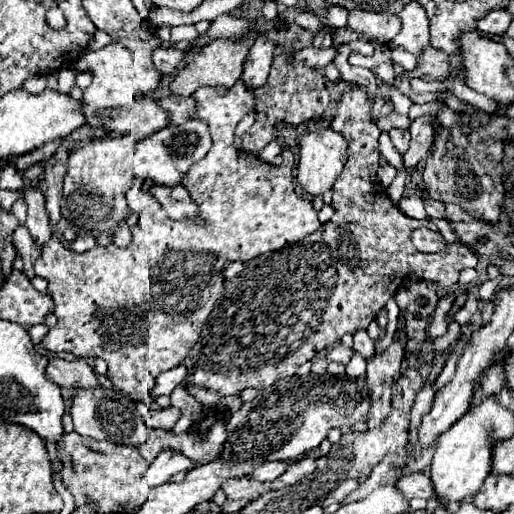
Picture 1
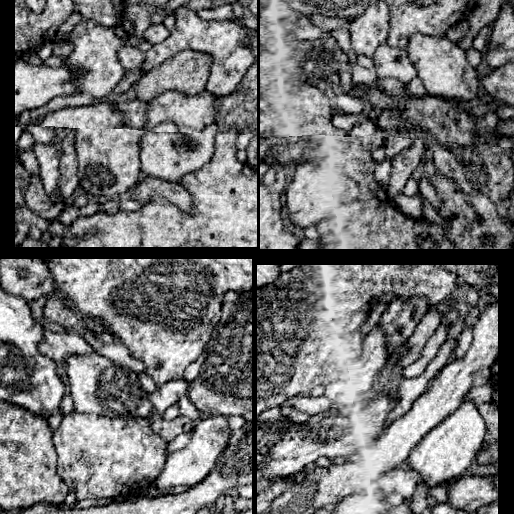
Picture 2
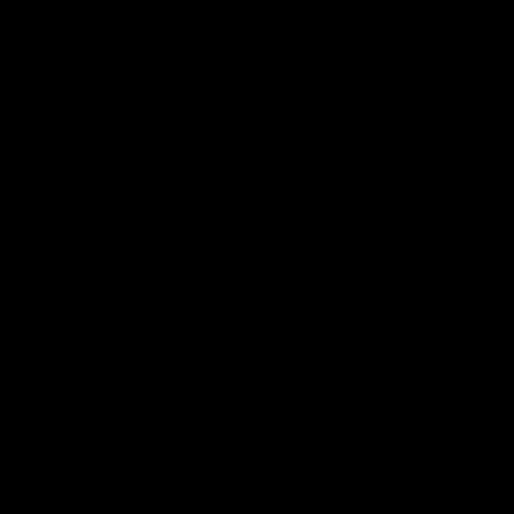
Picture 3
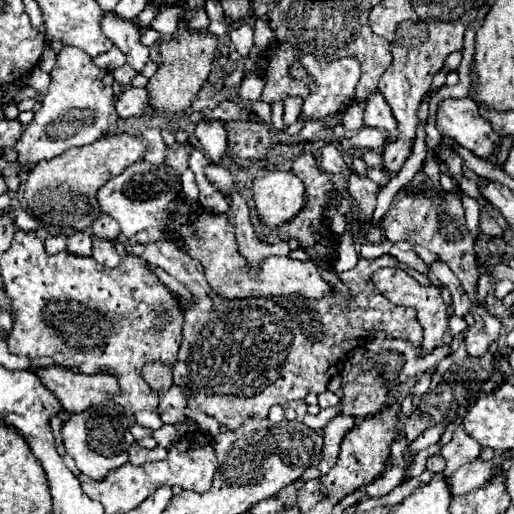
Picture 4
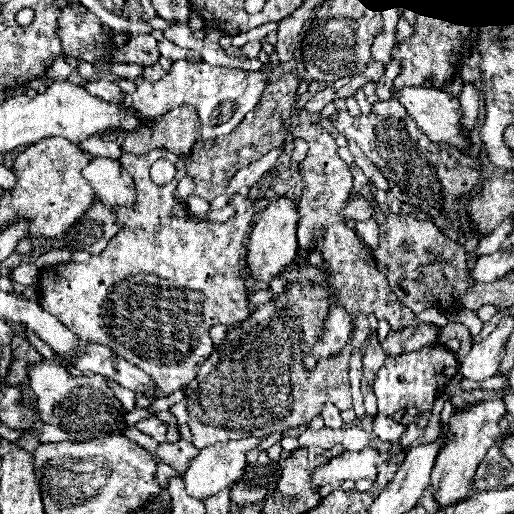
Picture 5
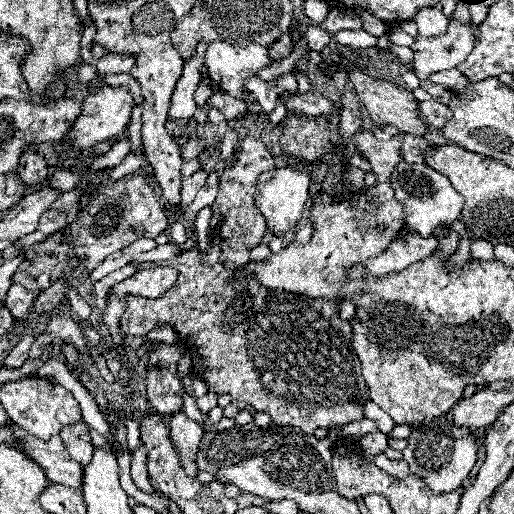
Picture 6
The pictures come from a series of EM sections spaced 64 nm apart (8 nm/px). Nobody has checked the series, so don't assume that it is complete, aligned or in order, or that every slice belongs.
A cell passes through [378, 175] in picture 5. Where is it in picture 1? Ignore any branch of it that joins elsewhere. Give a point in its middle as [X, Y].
[401, 141]

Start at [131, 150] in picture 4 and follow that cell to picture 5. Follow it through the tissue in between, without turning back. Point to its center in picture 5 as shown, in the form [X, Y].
[51, 192]

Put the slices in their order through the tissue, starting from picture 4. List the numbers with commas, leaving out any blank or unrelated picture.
4, 6, 1, 2, 5

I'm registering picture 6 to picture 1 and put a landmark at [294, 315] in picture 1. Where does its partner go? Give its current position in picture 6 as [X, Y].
[279, 369]

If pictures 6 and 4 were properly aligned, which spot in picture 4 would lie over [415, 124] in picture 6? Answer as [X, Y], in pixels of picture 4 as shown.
[144, 117]

